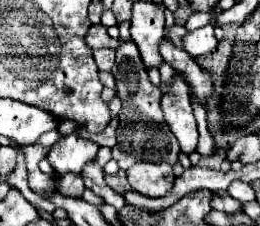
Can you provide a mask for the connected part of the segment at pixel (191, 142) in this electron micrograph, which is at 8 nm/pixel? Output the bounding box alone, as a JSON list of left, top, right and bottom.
[161,77,197,155]

